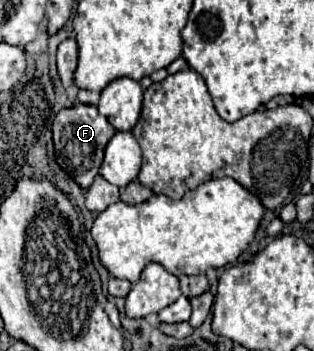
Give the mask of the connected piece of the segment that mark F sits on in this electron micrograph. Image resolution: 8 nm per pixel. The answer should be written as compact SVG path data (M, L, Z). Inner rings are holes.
M78 104L72 108L64 108L56 114L52 122L52 140L54 140L54 150L56 150L56 162L82 190L86 190L94 182L100 170L100 164L102 164L102 158L104 158L104 146L114 136L114 132L116 130L110 126L110 122L104 116L100 116L96 106Z

